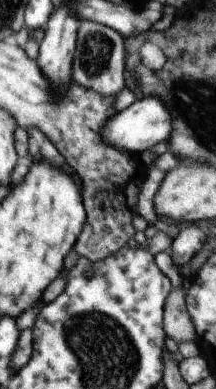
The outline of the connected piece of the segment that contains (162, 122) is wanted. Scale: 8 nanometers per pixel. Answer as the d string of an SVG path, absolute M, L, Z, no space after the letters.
M155 96L143 97L143 99L136 99L131 106L113 115L113 119L109 119L107 125L101 129L103 131L101 139L119 151L139 155L161 141L168 141L172 127L171 116L163 103Z

